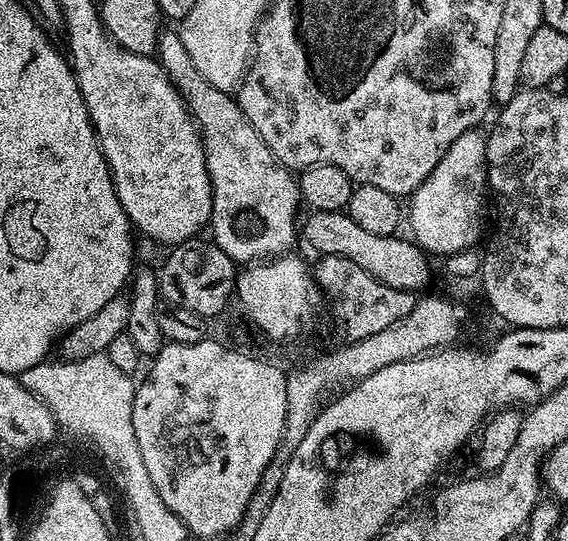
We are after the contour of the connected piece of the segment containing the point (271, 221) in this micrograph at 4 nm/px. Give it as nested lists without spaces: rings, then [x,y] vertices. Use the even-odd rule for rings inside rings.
[[[161,33],[156,54],[160,66],[168,73],[169,80],[176,86],[182,100],[188,105],[188,111],[196,119],[196,128],[204,141],[206,168],[212,181],[211,241],[236,264],[252,264],[257,260],[271,260],[287,255],[296,238],[298,242],[296,213],[302,210],[300,188],[293,171],[280,163],[270,148],[266,148],[266,140],[254,132],[254,124],[246,120],[239,101],[229,91],[214,88],[214,84],[210,84],[210,80],[206,80],[206,76],[194,68],[194,60],[190,60],[190,52],[186,52],[186,44],[182,44],[179,33]]]

